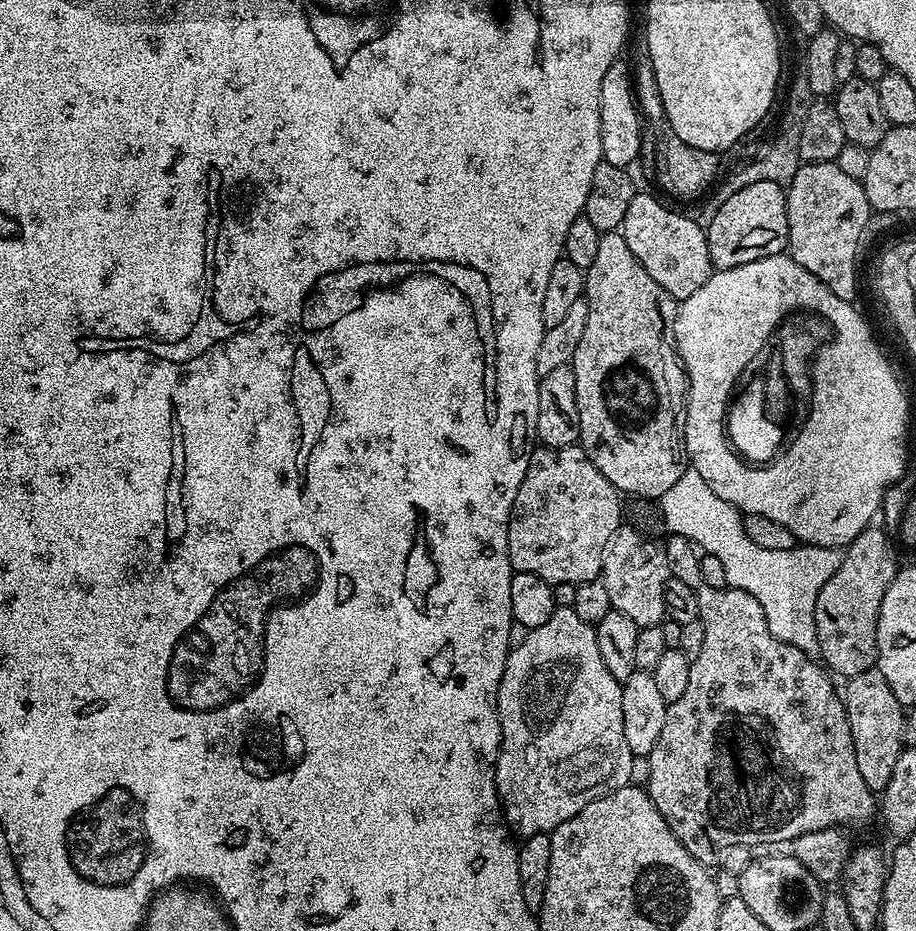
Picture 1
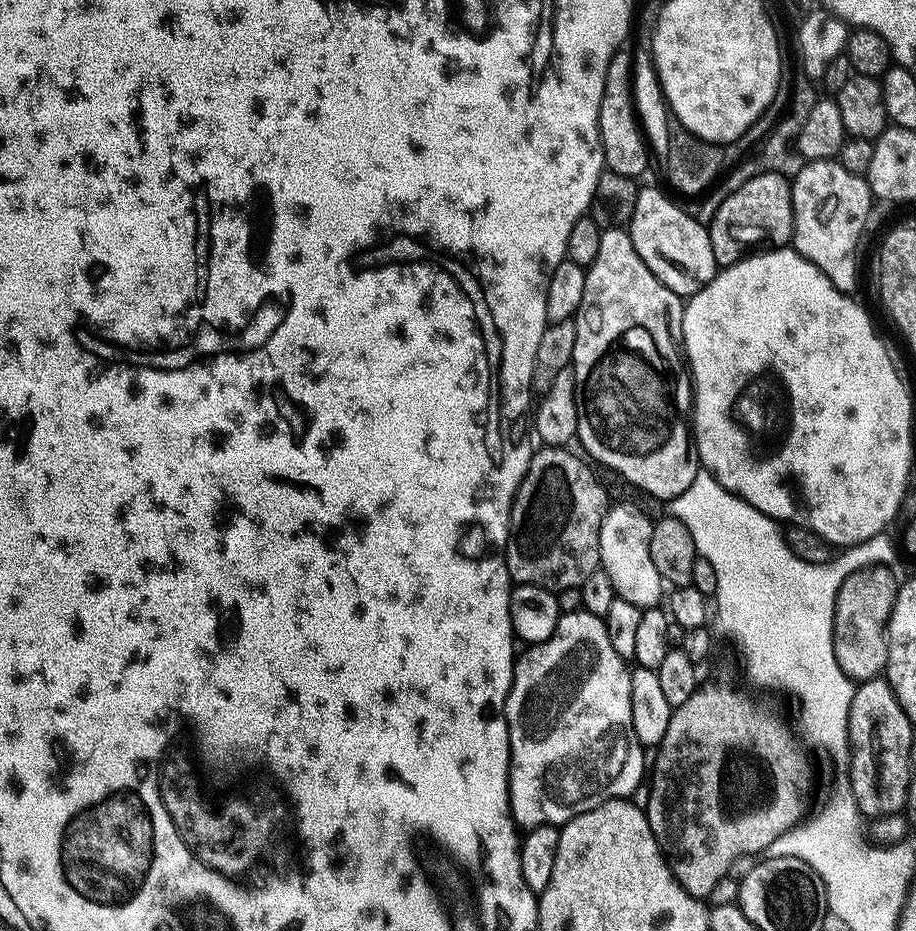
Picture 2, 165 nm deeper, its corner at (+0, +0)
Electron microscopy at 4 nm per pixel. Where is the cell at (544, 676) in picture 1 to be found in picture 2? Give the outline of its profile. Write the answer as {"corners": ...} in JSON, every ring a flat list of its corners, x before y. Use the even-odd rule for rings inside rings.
{"corners":[[586,611,566,612,546,642,525,647,512,669,512,685,504,704,508,720,510,766,508,801,512,820,521,829,543,824,563,826,578,814,594,810,608,800,631,797,644,776,645,745,634,732,630,710,629,661,623,660,610,643,604,617]]}

